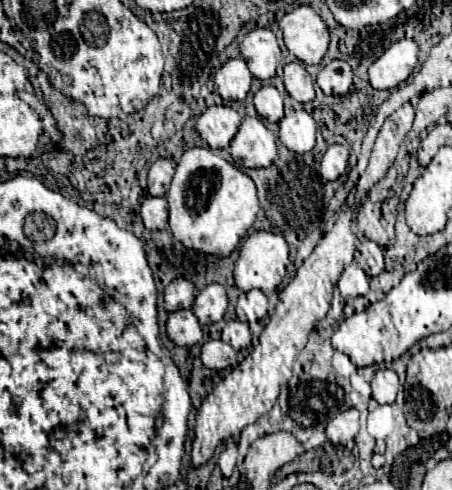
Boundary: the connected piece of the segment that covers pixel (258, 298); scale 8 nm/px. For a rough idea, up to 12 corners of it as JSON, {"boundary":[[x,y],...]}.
{"boundary":[[261,290],[238,298],[236,315],[249,324],[253,346],[264,328],[268,299]]}

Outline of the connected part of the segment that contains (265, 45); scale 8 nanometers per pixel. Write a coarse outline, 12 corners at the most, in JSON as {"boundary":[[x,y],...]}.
{"boundary":[[269,28],[249,32],[241,56],[255,78],[267,82],[279,64]]}

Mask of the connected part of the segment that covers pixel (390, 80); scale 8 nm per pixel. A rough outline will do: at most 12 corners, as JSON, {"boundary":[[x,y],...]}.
{"boundary":[[399,40],[369,68],[369,82],[389,90],[419,60],[415,40]]}

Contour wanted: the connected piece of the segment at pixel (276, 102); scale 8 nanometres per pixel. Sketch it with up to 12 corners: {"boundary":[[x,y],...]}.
{"boundary":[[275,86],[255,92],[255,110],[267,122],[283,118],[283,96]]}

